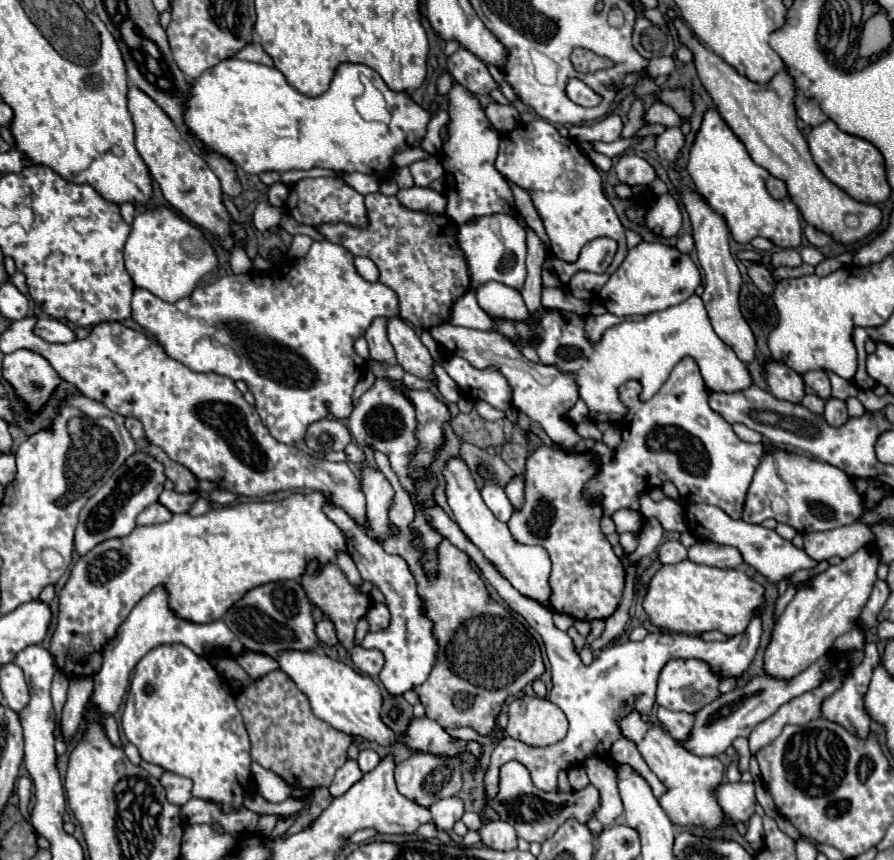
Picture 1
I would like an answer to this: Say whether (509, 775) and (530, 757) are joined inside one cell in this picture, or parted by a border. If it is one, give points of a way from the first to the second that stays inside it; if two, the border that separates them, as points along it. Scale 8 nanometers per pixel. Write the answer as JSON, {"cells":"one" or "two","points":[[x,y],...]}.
{"cells":"two","points":[[498,791],[499,769],[502,767],[502,764],[510,760],[517,760],[519,763],[524,764],[527,771],[530,771],[533,781]]}

